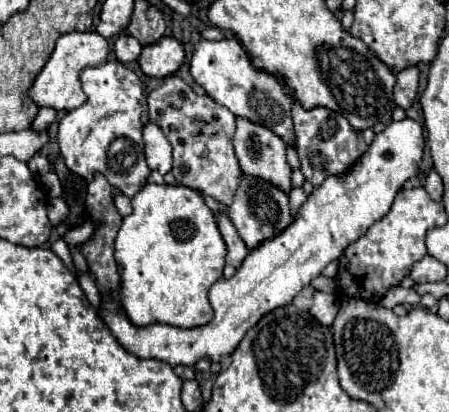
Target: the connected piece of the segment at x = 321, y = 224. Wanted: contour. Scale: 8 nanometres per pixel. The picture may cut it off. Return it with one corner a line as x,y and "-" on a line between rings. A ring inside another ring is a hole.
406,117
386,125
386,129
374,137
368,151
360,155
346,173
330,175
308,195
306,203
294,215
294,221
282,233
250,249
230,279
218,279
210,287
208,299
214,309
210,323
192,329
162,323
136,327
110,297
102,301
100,317
118,343
140,359
158,359
172,367
194,365
198,359
220,363
222,357
228,357
238,347
246,331
254,327
262,315
292,303
292,299
318,277
330,261
338,259
350,243
364,237
368,229
392,209
400,187
416,175
422,153
424,131
420,123

